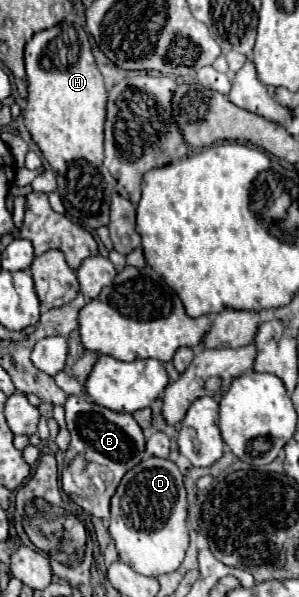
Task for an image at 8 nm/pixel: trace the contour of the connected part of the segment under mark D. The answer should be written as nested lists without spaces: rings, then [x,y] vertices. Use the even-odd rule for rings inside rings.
[[[160,457],[142,459],[122,477],[110,501],[110,535],[120,561],[148,577],[176,571],[188,549],[186,509],[184,477],[178,465]]]

